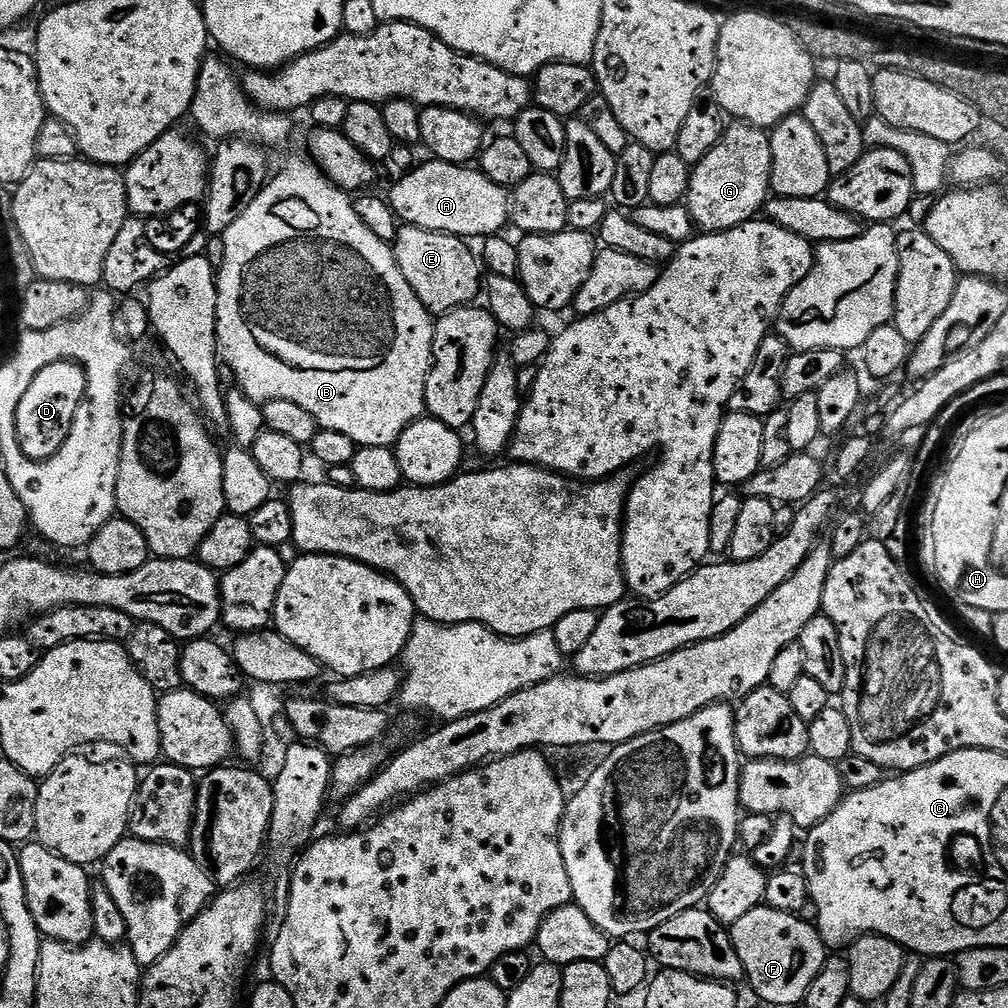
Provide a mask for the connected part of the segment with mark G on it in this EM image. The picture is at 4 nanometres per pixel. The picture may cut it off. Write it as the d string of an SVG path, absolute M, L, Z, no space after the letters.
M732 122L725 127L724 136L702 158L702 162L694 165L690 186L686 197L686 207L693 225L701 233L725 232L731 228L742 226L748 220L755 220L765 211L772 192L772 138L763 128L755 128L752 124Z

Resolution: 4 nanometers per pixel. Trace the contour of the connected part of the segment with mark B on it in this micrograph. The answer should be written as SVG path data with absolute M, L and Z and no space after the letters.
M311 159L292 160L280 173L273 175L271 179L264 185L264 189L254 198L254 202L250 202L250 206L246 206L246 210L242 210L242 214L234 221L234 226L230 226L222 234L224 240L224 261L218 264L218 275L216 277L216 289L218 290L218 322L216 323L216 347L218 355L227 367L232 369L232 374L239 391L245 392L251 400L263 406L271 400L285 400L286 402L294 402L298 406L302 406L302 410L310 410L310 414L314 414L317 425L320 428L329 428L330 430L338 430L338 434L346 434L346 438L350 438L359 447L366 446L382 446L383 448L392 448L396 440L402 434L402 430L406 430L406 426L410 426L415 420L421 419L425 415L424 407L424 391L426 390L426 382L428 381L428 372L432 369L432 343L434 342L434 330L436 325L431 312L426 310L426 306L422 306L422 302L418 302L418 294L414 294L414 290L410 290L410 282L406 282L406 278L402 278L402 270L398 270L398 262L396 255L392 252L392 246L389 241L378 238L367 228L362 222L362 218L358 218L356 213L356 205L353 197L345 192L343 188L333 184Z

